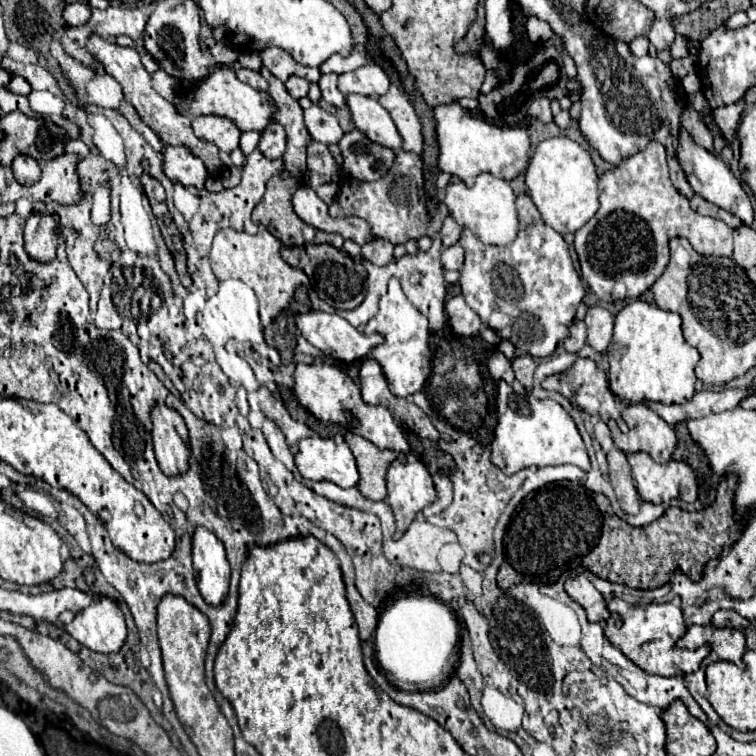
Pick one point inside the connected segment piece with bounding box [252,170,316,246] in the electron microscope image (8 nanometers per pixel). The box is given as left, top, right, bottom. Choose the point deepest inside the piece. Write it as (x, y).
(275, 211)

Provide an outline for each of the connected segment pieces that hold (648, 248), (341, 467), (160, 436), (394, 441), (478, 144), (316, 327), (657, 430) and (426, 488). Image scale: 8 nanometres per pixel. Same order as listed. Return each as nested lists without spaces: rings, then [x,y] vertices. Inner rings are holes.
[[[650,142],[644,150],[636,156],[622,160],[620,166],[600,176],[600,208],[598,212],[576,232],[574,248],[580,258],[582,274],[594,294],[604,300],[612,302],[618,296],[638,298],[642,296],[662,274],[668,264],[668,240],[674,236],[690,238],[692,248],[700,254],[712,256],[732,256],[732,228],[728,228],[722,220],[712,216],[702,216],[690,208],[686,196],[682,196],[668,178],[668,164],[666,164],[666,150],[662,144]]]
[[[318,434],[300,440],[296,466],[304,478],[330,480],[342,488],[356,486],[360,478],[348,444],[336,444],[332,438],[320,438]]]
[[[166,404],[152,408],[152,442],[156,460],[166,476],[188,470],[190,438],[184,418]]]
[[[296,364],[294,370],[294,394],[304,408],[308,408],[318,420],[334,422],[344,426],[346,430],[360,434],[374,442],[380,450],[396,450],[396,452],[410,452],[410,446],[394,422],[392,414],[384,406],[370,406],[362,402],[360,388],[350,380],[346,372],[330,364]]]
[[[458,102],[436,106],[434,116],[438,122],[436,134],[440,146],[438,166],[442,172],[458,176],[466,186],[472,186],[476,176],[482,172],[502,180],[512,180],[528,166],[530,140],[524,128],[498,128],[480,118],[472,118]]]
[[[314,310],[298,314],[296,326],[312,346],[322,350],[326,356],[344,362],[364,358],[374,346],[384,342],[380,334],[366,336],[358,332],[350,322],[340,318],[336,312],[330,314]]]
[[[630,404],[622,410],[622,418],[628,424],[628,432],[622,434],[614,420],[608,422],[612,430],[614,444],[624,452],[646,452],[658,464],[666,464],[672,458],[676,448],[676,432],[670,424],[666,424],[648,404]]]
[[[394,460],[388,468],[388,504],[396,516],[396,538],[408,530],[416,512],[430,506],[436,500],[436,490],[428,468],[416,460],[402,464]]]

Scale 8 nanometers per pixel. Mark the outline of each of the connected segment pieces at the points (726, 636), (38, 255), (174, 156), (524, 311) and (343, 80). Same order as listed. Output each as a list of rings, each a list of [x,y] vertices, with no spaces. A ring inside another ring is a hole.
[[[688,626],[686,634],[678,640],[680,648],[686,648],[688,640],[696,640],[696,648],[702,644],[710,644],[720,660],[728,660],[734,664],[742,664],[742,654],[746,652],[744,634],[736,628],[712,628],[712,626]]]
[[[34,212],[26,220],[24,250],[32,260],[48,264],[56,258],[56,246],[58,246],[56,224],[58,224],[56,216],[46,216],[40,212]]]
[[[166,146],[164,172],[172,182],[180,182],[182,186],[196,186],[198,190],[204,188],[204,182],[208,178],[204,162],[186,146]]]
[[[528,194],[516,198],[520,216],[518,238],[508,246],[482,244],[468,228],[464,228],[458,244],[466,250],[466,260],[460,270],[460,288],[466,304],[480,316],[484,324],[494,312],[508,316],[508,324],[496,334],[514,344],[516,350],[534,358],[546,358],[556,350],[556,344],[568,336],[568,326],[574,320],[576,308],[586,290],[572,264],[566,240],[552,230],[532,204]]]
[[[366,64],[354,72],[340,74],[338,88],[344,94],[364,94],[370,98],[378,98],[384,92],[388,92],[390,78],[378,64]]]

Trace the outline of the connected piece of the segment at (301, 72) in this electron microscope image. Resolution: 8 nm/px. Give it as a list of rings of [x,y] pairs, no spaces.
[[[266,48],[264,52],[260,52],[264,66],[280,80],[286,82],[288,76],[302,76],[308,82],[318,82],[320,80],[320,68],[308,68],[298,64],[288,52],[280,50],[280,48]]]

